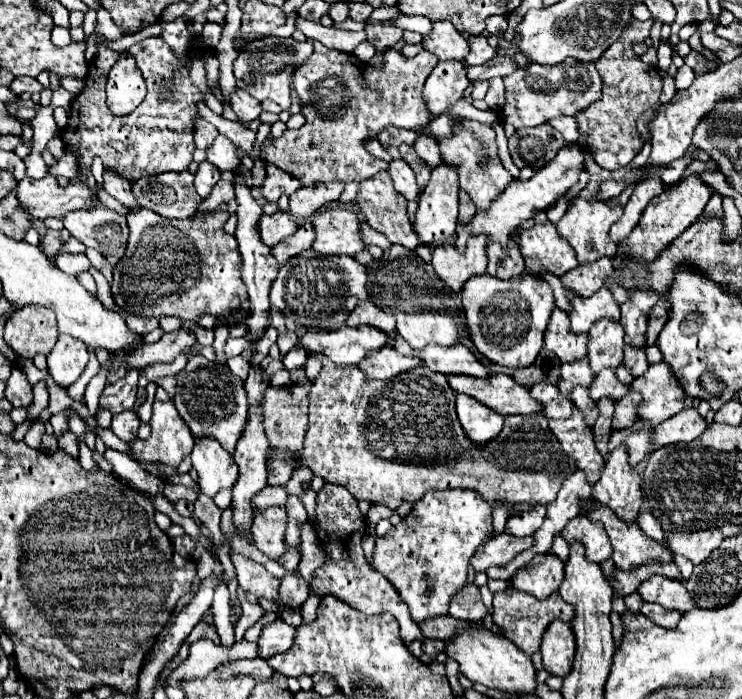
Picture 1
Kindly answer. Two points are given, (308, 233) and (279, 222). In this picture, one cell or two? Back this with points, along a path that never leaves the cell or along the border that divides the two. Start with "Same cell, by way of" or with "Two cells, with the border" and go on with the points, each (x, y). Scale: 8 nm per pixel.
Two cells, with the border (271, 248), (275, 247), (278, 243), (280, 243), (280, 241), (283, 241), (285, 238), (295, 235), (296, 231), (298, 230), (298, 223)

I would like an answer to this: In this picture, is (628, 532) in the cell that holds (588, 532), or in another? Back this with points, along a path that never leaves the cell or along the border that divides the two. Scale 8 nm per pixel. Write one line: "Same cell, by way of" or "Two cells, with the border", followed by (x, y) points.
Two cells, with the border (581, 514), (584, 514), (590, 521), (600, 522), (604, 526), (612, 546), (611, 558)

